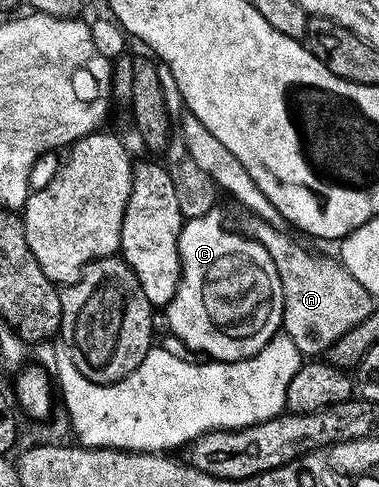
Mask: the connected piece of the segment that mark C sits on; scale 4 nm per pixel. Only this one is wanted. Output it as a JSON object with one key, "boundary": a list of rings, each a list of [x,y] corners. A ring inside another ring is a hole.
{"boundary":[[[213,210],[213,211],[212,211],[212,212],[210,212],[210,213],[208,213],[208,214],[206,214],[206,215],[205,215],[205,216],[204,216],[204,217],[194,217],[194,218],[192,218],[192,219],[185,219],[185,221],[184,221],[184,223],[183,223],[183,224],[181,224],[181,226],[180,226],[180,237],[179,237],[179,238],[178,238],[178,246],[177,246],[177,247],[176,247],[176,251],[177,251],[177,252],[179,252],[179,254],[180,254],[180,285],[178,285],[178,286],[177,286],[177,288],[176,288],[176,293],[175,293],[175,294],[174,294],[174,298],[173,298],[173,299],[172,299],[172,300],[170,300],[170,301],[168,301],[168,303],[167,303],[167,305],[166,305],[166,311],[168,311],[168,329],[167,329],[167,331],[168,331],[168,332],[169,332],[169,333],[171,333],[171,335],[174,335],[174,336],[177,336],[177,337],[178,337],[178,339],[181,339],[181,340],[182,340],[182,342],[184,342],[184,343],[185,343],[185,344],[186,344],[186,346],[187,346],[187,347],[188,347],[188,348],[189,348],[189,349],[190,349],[190,350],[191,350],[191,351],[192,351],[192,352],[194,352],[194,353],[195,353],[195,354],[199,354],[199,355],[200,355],[200,356],[201,356],[201,357],[204,357],[204,358],[207,358],[207,359],[208,359],[208,360],[209,360],[209,361],[212,361],[212,362],[231,362],[231,361],[233,361],[233,360],[245,360],[245,359],[246,359],[246,358],[250,358],[250,357],[251,357],[251,356],[253,356],[253,355],[254,355],[254,354],[258,354],[258,350],[262,350],[262,346],[266,346],[266,342],[270,342],[270,341],[271,341],[271,340],[272,340],[272,337],[273,337],[273,336],[275,336],[275,335],[277,335],[277,333],[279,333],[279,332],[280,332],[280,331],[281,331],[281,328],[282,328],[282,325],[283,325],[283,323],[284,323],[284,299],[283,299],[283,298],[282,298],[282,282],[281,282],[281,281],[280,281],[280,279],[279,279],[279,278],[278,278],[278,270],[277,270],[277,269],[276,269],[276,267],[275,267],[275,266],[274,266],[274,258],[270,258],[270,254],[266,254],[266,246],[262,246],[262,245],[261,245],[261,244],[259,244],[259,243],[258,243],[258,241],[256,241],[256,240],[249,240],[249,239],[248,239],[248,237],[247,237],[247,236],[245,236],[245,235],[243,235],[243,234],[241,234],[241,233],[240,233],[240,232],[239,232],[239,231],[236,231],[236,232],[237,232],[237,233],[236,233],[236,232],[231,232],[231,230],[230,230],[230,229],[228,229],[228,228],[224,228],[224,224],[223,224],[223,220],[224,220],[224,216],[223,216],[223,214],[222,214],[222,213],[220,213],[220,210]],[[208,280],[209,280],[209,282],[210,282],[210,283],[212,283],[212,284],[216,284],[216,292],[217,292],[217,294],[218,294],[218,295],[220,295],[220,296],[224,296],[224,295],[225,295],[225,296],[224,296],[224,300],[225,300],[225,301],[224,301],[224,300],[220,300],[220,301],[218,301],[218,302],[217,302],[217,304],[216,304],[216,305],[214,305],[214,306],[213,306],[213,308],[211,308],[211,306],[210,306],[210,305],[208,305]],[[228,288],[237,288],[237,292],[236,292],[236,296],[237,296],[237,298],[238,298],[238,299],[240,299],[240,300],[244,300],[244,299],[248,299],[248,300],[256,300],[256,299],[258,299],[258,298],[259,298],[259,296],[260,296],[260,312],[255,312],[255,310],[254,310],[254,309],[252,309],[252,308],[248,308],[248,309],[246,309],[246,310],[245,310],[245,312],[244,312],[244,308],[243,308],[243,306],[242,306],[242,305],[240,305],[240,304],[235,304],[235,300],[236,300],[236,296],[235,296],[235,294],[234,294],[234,293],[232,293],[232,292],[228,292]]]}

